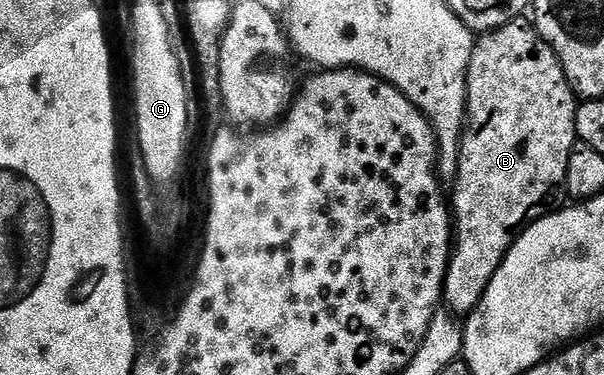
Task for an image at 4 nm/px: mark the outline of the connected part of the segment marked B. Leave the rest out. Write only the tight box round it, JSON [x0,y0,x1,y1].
[443,21,579,317]

